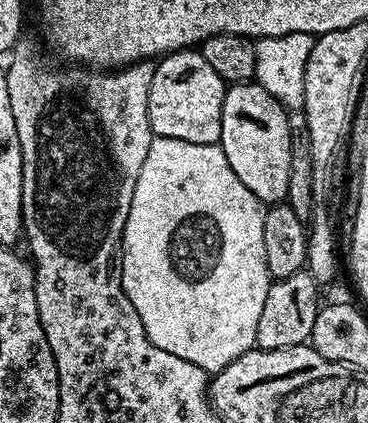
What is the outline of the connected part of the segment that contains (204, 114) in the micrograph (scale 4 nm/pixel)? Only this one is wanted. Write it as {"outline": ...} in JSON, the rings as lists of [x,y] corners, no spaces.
{"outline":[[[179,49],[156,61],[154,79],[150,79],[148,114],[153,134],[182,139],[186,143],[215,145],[222,135],[222,103],[226,82],[213,71],[195,49]]]}

